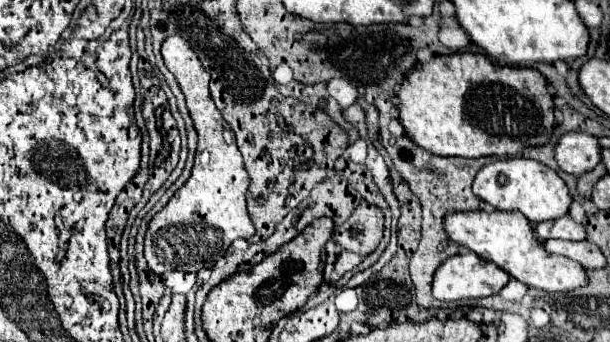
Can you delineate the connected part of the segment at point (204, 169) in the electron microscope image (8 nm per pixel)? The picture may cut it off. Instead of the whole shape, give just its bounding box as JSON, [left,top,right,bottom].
[144,35,254,275]

